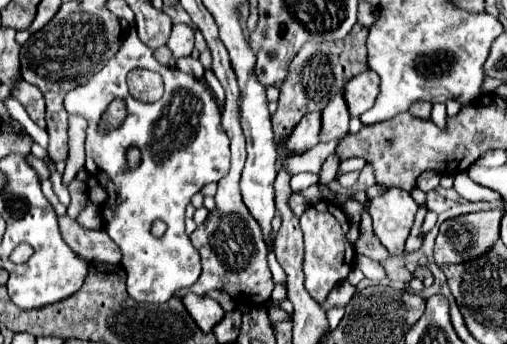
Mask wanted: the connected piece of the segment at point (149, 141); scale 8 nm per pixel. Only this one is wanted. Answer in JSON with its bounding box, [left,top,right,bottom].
[65,29,229,303]

